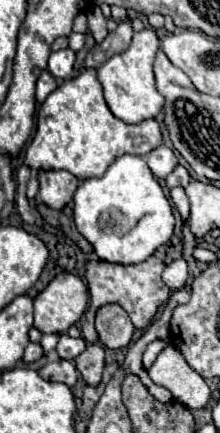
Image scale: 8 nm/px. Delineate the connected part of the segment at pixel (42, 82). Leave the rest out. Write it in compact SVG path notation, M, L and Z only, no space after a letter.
M43 70L37 80L37 96L35 96L37 102L43 102L55 88L57 88L57 80L47 70Z

